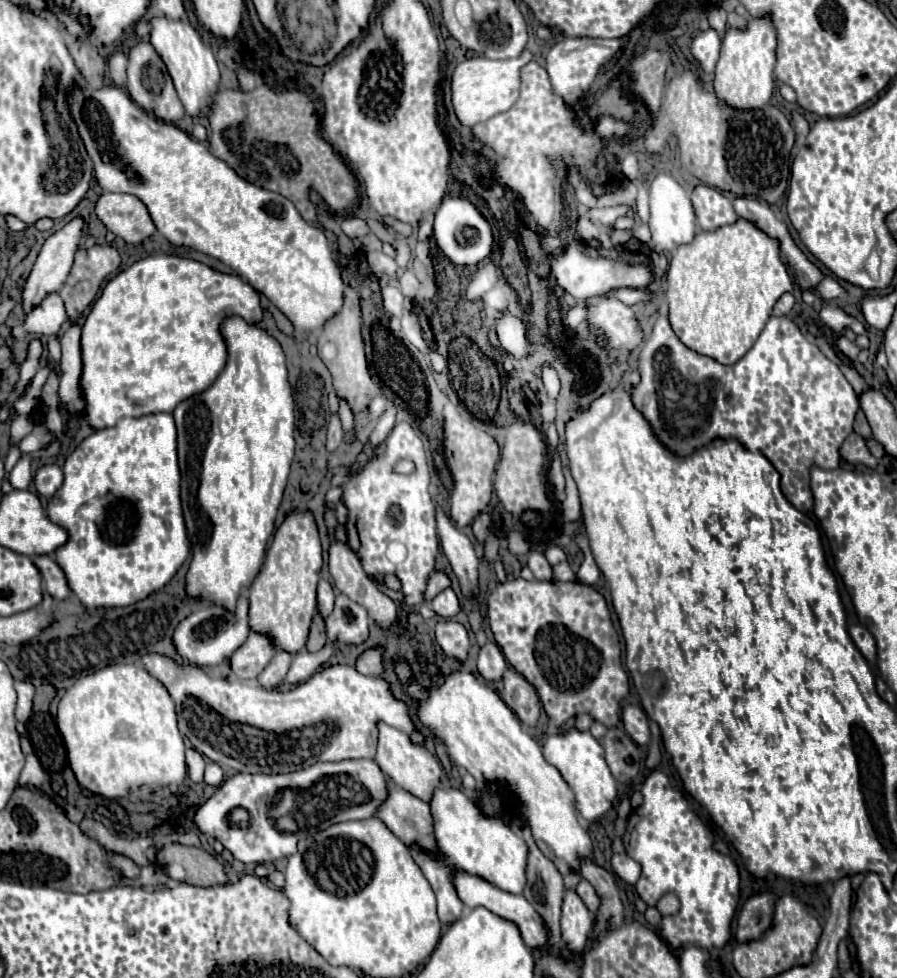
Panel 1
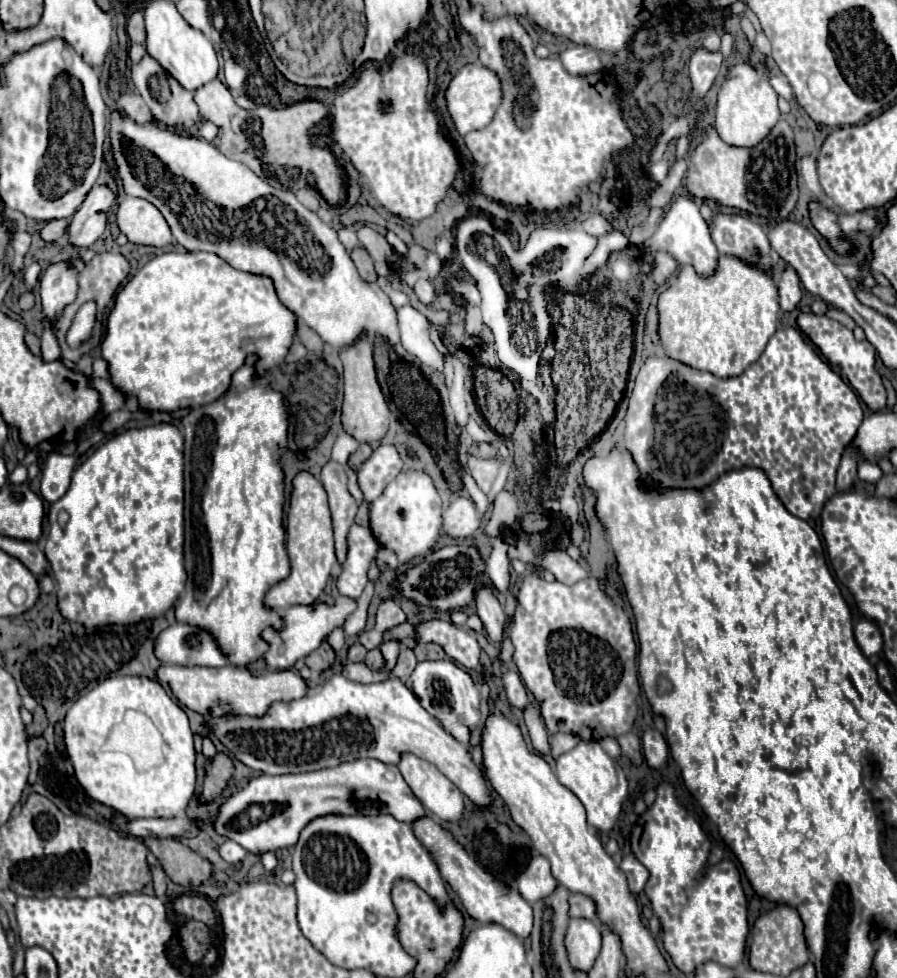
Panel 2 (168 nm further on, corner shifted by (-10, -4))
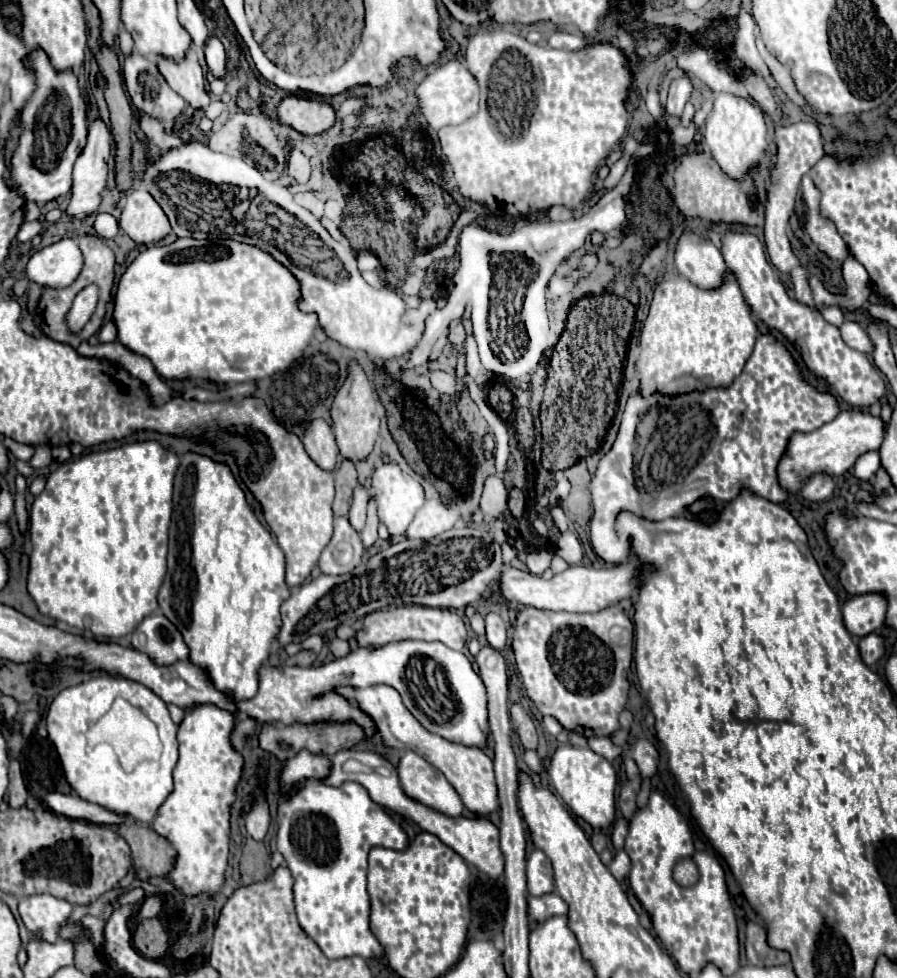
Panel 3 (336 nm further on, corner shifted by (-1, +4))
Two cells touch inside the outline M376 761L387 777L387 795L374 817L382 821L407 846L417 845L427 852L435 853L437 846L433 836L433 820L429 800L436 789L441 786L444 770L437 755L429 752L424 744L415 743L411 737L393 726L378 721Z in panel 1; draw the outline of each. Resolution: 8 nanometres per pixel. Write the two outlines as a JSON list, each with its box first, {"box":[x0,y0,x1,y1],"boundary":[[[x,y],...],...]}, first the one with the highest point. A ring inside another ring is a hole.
[{"box":[373,721,444,802],"boundary":[[[378,721],[376,727],[379,735],[377,752],[373,760],[387,779],[393,780],[396,787],[429,802],[436,787],[441,786],[441,777],[444,772],[437,755],[433,751],[429,752],[424,744],[415,743],[403,730],[398,730],[381,721]]]},{"box":[374,779,437,853],"boundary":[[[387,779],[386,788],[386,799],[377,808],[374,817],[407,846],[417,845],[435,853],[437,846],[429,802],[396,787],[391,779]]]}]

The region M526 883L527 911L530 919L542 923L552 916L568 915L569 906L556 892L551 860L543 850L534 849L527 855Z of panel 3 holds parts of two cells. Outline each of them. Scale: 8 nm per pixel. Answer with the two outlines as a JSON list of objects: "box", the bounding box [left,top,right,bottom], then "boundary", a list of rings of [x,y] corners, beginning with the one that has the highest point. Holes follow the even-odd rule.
[{"box":[526,849,556,896],"boundary":[[[534,849],[526,857],[526,883],[530,896],[543,896],[556,891],[551,860],[543,850]]]},{"box":[527,891,569,923],"boundary":[[[556,891],[543,896],[530,896],[527,898],[528,917],[537,920],[539,923],[551,919],[552,916],[568,915],[569,906]]]}]

